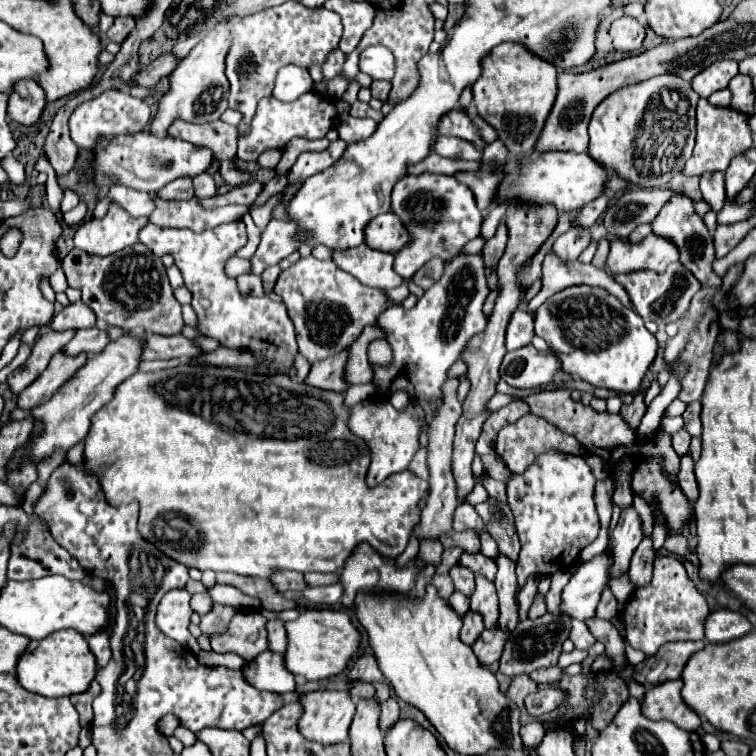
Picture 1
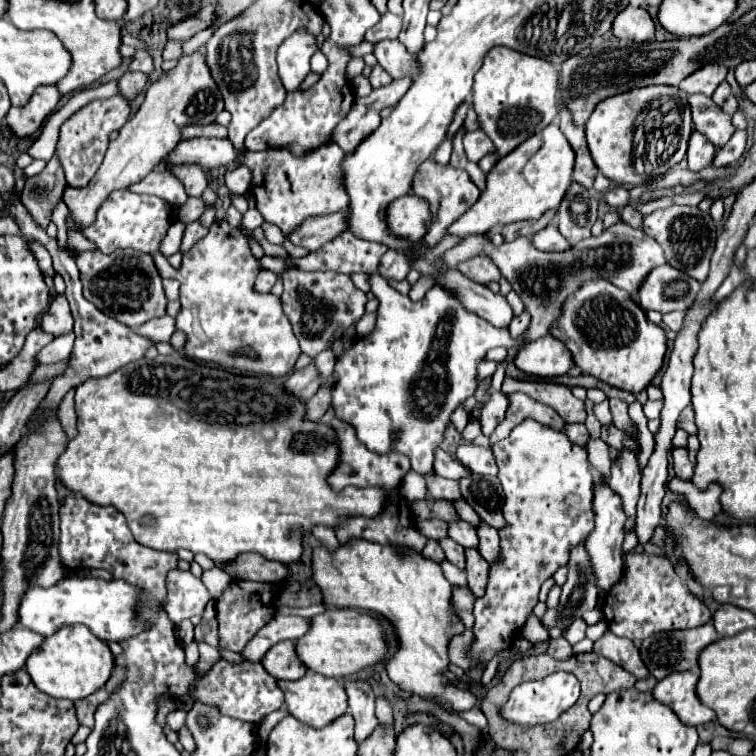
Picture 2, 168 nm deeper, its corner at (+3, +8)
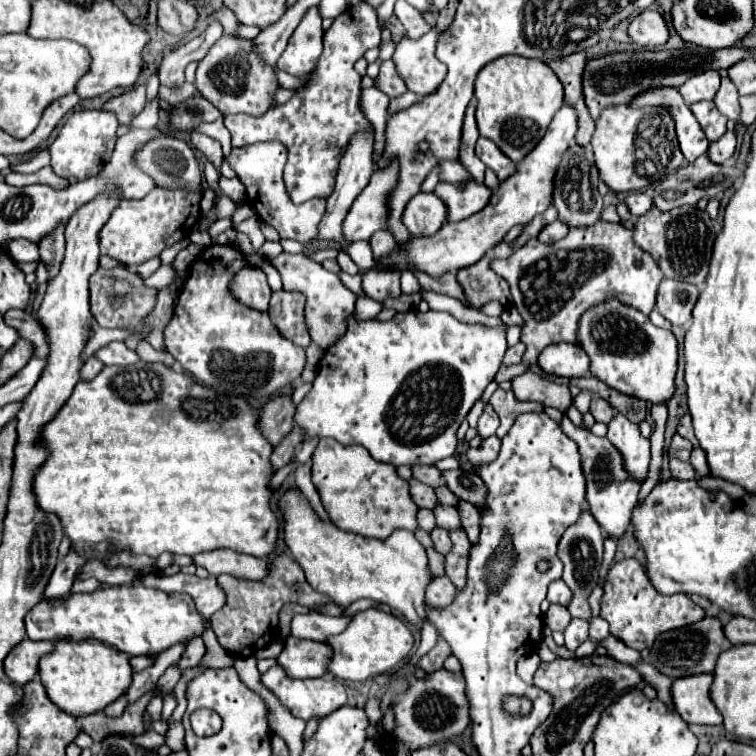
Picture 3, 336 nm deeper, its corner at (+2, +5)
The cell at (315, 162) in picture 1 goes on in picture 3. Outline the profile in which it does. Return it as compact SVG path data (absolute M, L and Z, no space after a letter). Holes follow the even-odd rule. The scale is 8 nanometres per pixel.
M256 143L248 147L238 147L238 149L234 147L226 157L226 161L244 183L248 203L256 209L258 217L264 223L272 225L280 233L280 239L294 239L306 245L318 235L318 225L326 213L328 197L316 197L302 205L292 203L282 179L282 171L286 165L286 147L282 143Z

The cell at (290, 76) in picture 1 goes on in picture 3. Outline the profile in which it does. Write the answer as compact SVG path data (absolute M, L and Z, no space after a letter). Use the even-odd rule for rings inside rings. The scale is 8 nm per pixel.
M312 7L300 25L294 29L286 51L280 55L280 69L304 77L312 73L322 55L322 17L316 7Z

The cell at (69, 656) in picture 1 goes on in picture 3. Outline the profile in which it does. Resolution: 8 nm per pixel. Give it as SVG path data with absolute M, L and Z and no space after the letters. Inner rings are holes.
M64 639L64 643L56 643L54 649L40 659L40 679L52 703L74 717L82 717L100 711L118 699L130 687L132 667L128 655L116 651L116 647L108 647L96 639Z

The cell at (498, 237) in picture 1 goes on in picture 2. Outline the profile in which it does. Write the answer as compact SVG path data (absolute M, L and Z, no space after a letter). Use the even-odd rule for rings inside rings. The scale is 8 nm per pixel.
M477 256L465 262L457 264L457 270L463 272L467 278L475 280L477 284L489 284L489 282L499 282L501 274L497 266L487 258L487 256Z

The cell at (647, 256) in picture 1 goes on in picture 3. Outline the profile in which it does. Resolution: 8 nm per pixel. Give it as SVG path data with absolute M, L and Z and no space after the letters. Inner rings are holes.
M598 221L596 225L588 229L570 229L570 233L552 245L544 245L538 239L530 239L524 247L514 251L506 259L492 257L490 265L492 269L502 275L512 291L514 307L522 315L524 327L522 327L522 343L526 345L526 351L522 355L524 365L536 363L540 351L554 343L574 343L576 329L578 329L578 317L592 305L606 297L618 297L622 303L632 305L634 309L648 315L654 309L656 303L656 289L660 279L664 277L652 255L642 251L634 239L632 231L626 229L622 223L606 223Z

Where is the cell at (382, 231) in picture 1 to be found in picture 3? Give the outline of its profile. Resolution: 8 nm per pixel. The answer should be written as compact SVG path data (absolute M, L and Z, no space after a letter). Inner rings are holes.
M420 191L408 201L402 215L402 223L412 237L426 237L434 235L444 225L444 215L446 207L444 203L440 203L440 197L436 197L434 193Z

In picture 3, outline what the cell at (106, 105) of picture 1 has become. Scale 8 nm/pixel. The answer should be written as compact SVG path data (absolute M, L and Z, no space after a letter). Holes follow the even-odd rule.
M86 109L86 111L72 113L68 121L62 125L54 143L50 145L50 155L52 155L50 165L54 173L60 177L66 177L70 183L78 183L92 175L98 175L114 151L116 129L118 129L118 119L116 119L116 113L112 111Z

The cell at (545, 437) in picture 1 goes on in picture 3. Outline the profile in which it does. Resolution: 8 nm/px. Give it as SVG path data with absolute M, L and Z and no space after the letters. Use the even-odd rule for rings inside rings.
M496 389L492 399L490 399L492 407L496 409L498 417L500 417L500 427L496 431L496 435L500 435L500 439L510 431L510 427L514 425L516 417L522 415L522 413L542 413L544 411L544 405L542 403L528 403L528 401L518 401L512 391L502 391L502 389Z

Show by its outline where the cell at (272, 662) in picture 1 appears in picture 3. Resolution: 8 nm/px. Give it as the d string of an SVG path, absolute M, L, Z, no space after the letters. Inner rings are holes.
M288 637L276 661L292 679L322 677L326 673L326 663L328 663L328 645L308 639Z

